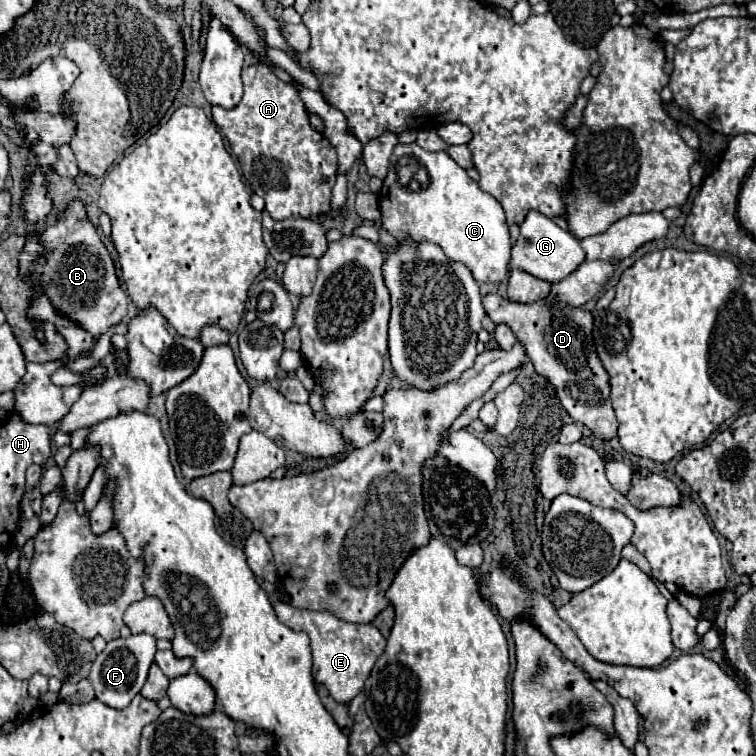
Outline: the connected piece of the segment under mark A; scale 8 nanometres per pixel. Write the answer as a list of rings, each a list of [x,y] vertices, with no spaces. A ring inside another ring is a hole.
[[[253,64],[243,68],[243,86],[245,92],[239,106],[231,110],[213,106],[213,122],[229,140],[251,190],[265,200],[265,208],[273,220],[287,220],[295,216],[315,218],[321,214],[329,214],[331,190],[337,176],[337,152],[331,142],[309,124],[309,114],[297,90],[281,82],[265,64]]]

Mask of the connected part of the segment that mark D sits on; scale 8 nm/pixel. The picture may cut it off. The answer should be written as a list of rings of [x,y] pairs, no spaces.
[[[497,294],[483,298],[483,308],[495,324],[507,324],[517,340],[523,344],[527,358],[533,362],[535,372],[545,376],[561,400],[567,414],[585,424],[599,440],[611,440],[617,436],[617,418],[611,406],[611,384],[593,342],[593,316],[583,308],[557,306],[549,298],[517,304]]]

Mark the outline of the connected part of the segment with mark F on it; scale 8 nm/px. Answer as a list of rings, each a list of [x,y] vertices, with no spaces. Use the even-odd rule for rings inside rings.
[[[137,634],[137,636],[129,636],[129,638],[117,638],[107,642],[107,648],[97,656],[97,660],[93,662],[93,668],[89,672],[89,680],[95,688],[95,696],[97,700],[101,700],[103,704],[123,710],[131,704],[131,700],[141,692],[149,668],[153,664],[153,656],[155,656],[157,648],[155,648],[155,638],[149,634]]]

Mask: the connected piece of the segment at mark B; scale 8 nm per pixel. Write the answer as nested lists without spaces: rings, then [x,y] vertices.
[[[79,200],[69,204],[59,222],[49,224],[37,236],[47,252],[47,260],[41,262],[47,294],[59,312],[77,320],[97,338],[127,316],[127,294],[121,290],[113,262]]]

